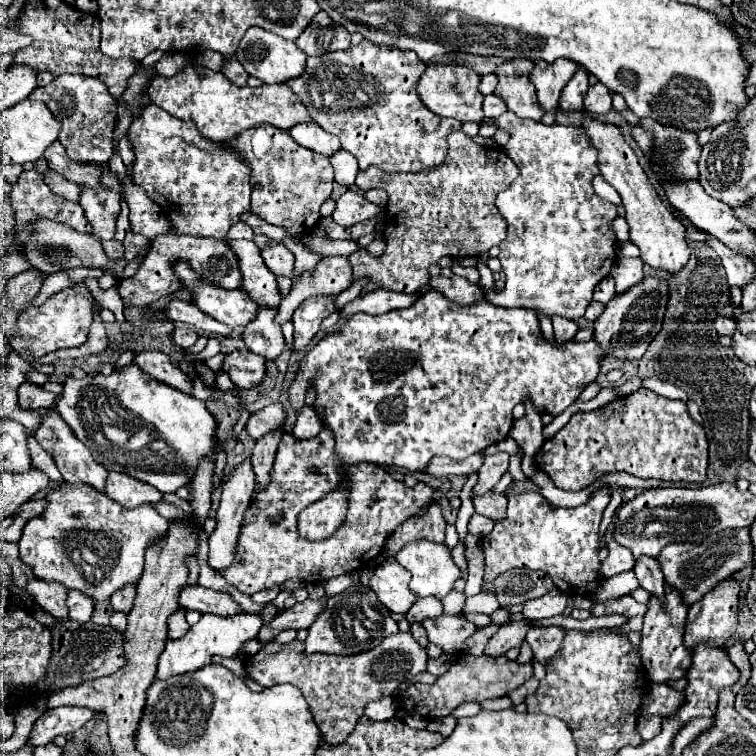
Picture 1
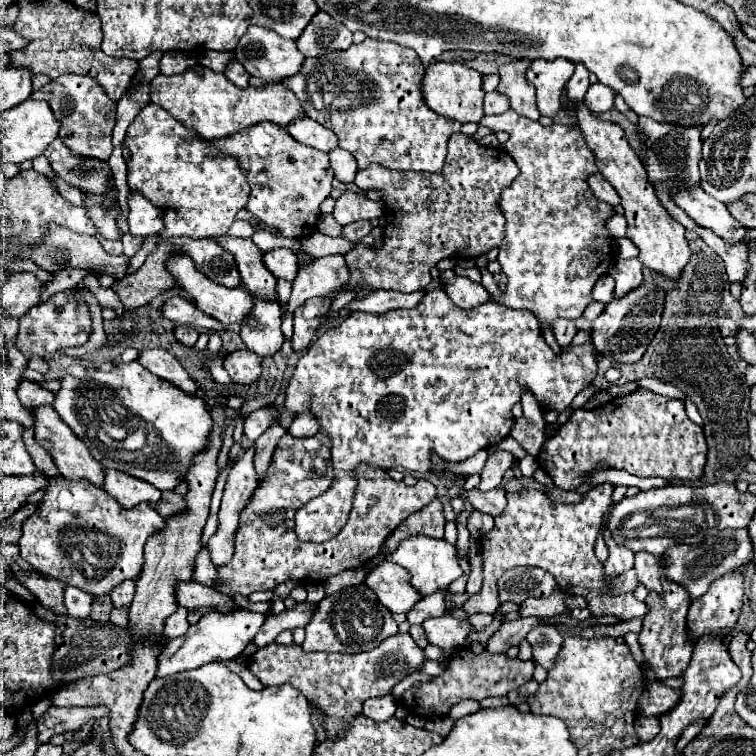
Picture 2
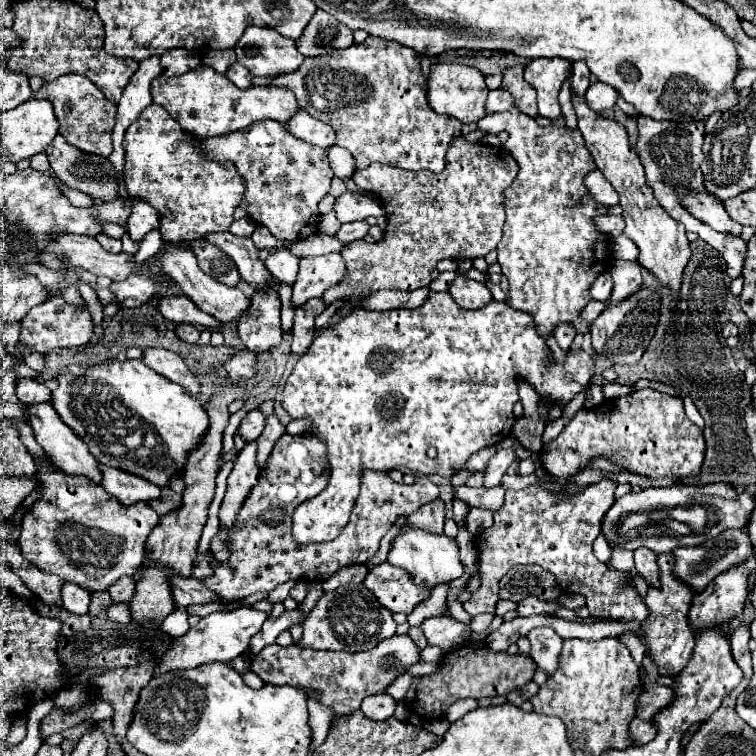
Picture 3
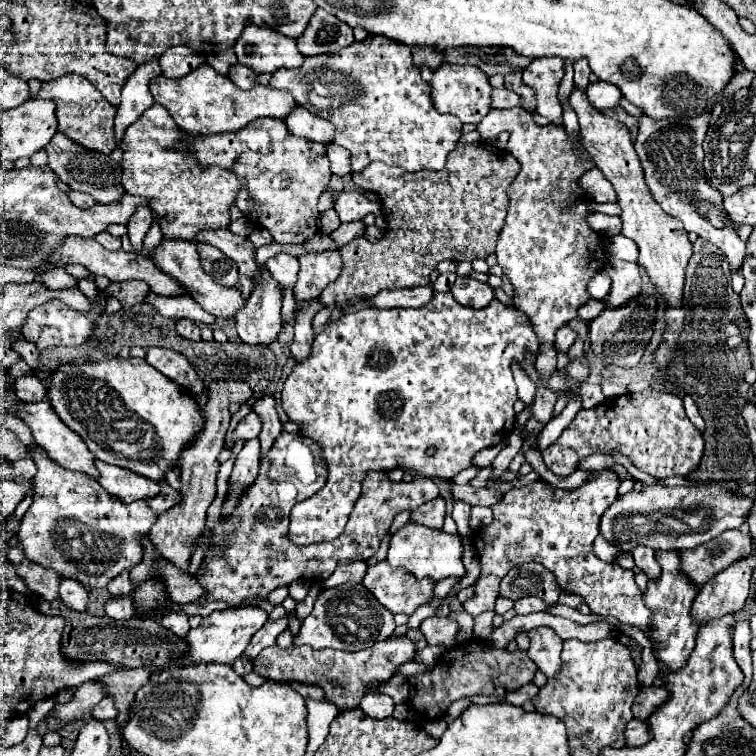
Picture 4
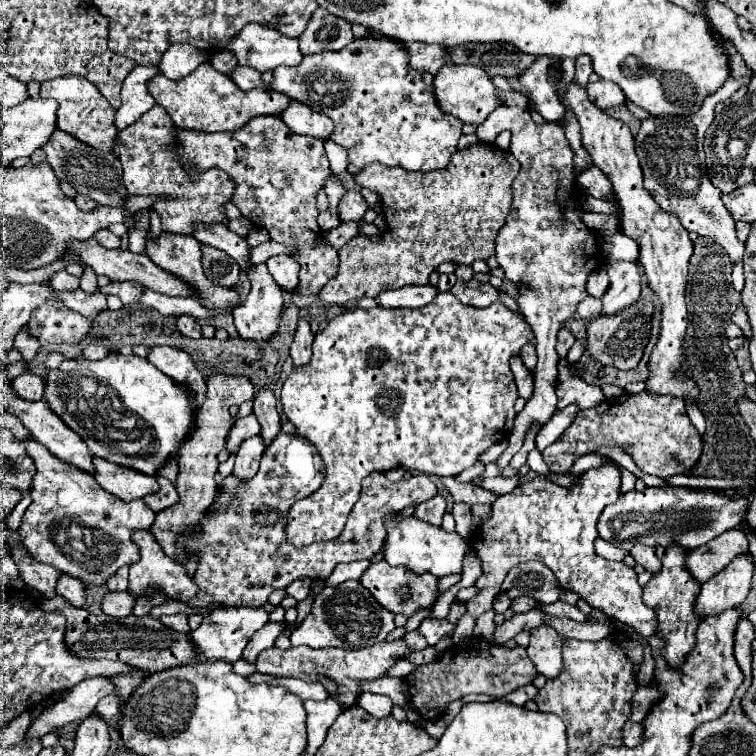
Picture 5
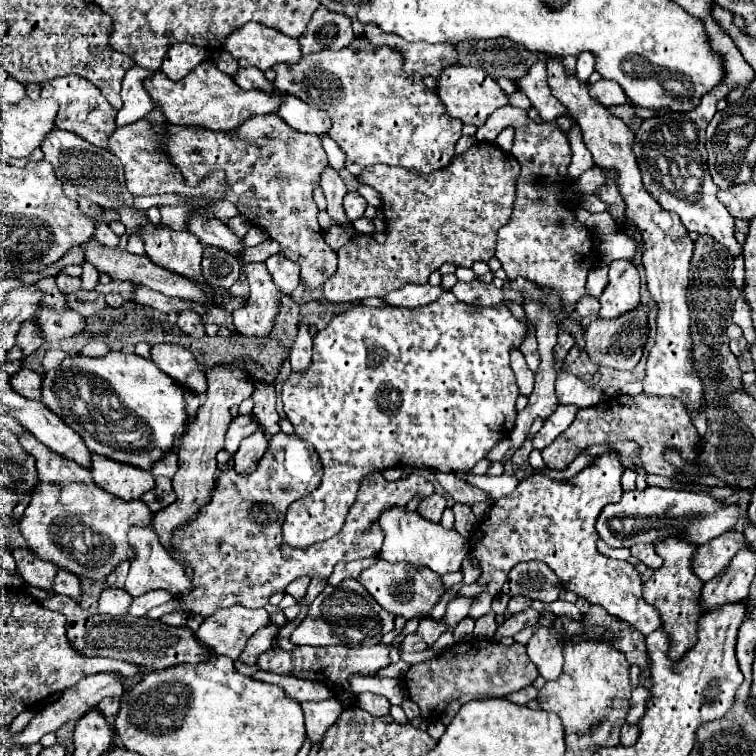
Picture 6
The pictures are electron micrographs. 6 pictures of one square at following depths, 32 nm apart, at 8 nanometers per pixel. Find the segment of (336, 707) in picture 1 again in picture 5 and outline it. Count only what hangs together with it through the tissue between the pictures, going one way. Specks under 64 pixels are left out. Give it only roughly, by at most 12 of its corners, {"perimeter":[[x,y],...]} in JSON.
{"perimeter":[[404,640],[370,648],[268,648],[256,670],[320,682],[342,706],[408,654]]}

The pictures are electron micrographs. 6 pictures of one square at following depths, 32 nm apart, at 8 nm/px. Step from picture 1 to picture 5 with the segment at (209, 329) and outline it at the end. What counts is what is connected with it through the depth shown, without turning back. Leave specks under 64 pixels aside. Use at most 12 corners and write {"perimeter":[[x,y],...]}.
{"perimeter":[[148,288],[140,304],[164,316],[190,314],[208,320],[212,312],[194,298],[170,298]]}

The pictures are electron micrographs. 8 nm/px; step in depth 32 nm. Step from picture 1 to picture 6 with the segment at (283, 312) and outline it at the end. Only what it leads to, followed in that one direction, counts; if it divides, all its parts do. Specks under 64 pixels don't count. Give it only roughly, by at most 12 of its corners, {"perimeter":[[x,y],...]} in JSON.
{"perimeter":[[278,114],[208,132],[166,124],[186,184],[224,170],[250,224],[308,288],[336,272],[312,188],[320,138]]}

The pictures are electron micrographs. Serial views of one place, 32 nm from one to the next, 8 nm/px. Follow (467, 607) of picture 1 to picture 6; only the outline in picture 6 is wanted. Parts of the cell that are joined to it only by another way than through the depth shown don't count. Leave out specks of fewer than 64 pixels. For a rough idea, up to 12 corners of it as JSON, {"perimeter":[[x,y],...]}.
{"perimeter":[[610,450],[572,480],[536,474],[496,500],[470,538],[490,612],[516,564],[634,624],[660,614],[636,566],[596,548],[622,498]]}

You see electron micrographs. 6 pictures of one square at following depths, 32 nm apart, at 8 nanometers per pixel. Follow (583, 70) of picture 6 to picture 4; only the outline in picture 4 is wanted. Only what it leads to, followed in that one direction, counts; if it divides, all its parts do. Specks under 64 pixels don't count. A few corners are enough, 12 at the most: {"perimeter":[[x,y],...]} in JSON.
{"perimeter":[[576,60],[574,84],[580,90],[588,86],[588,60]]}

